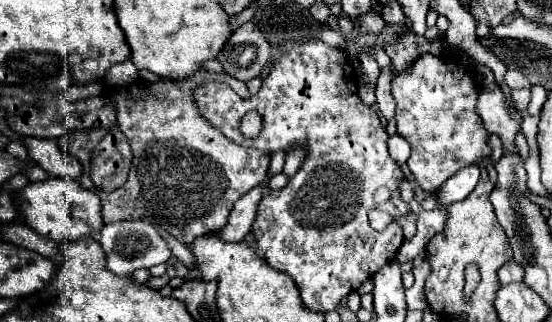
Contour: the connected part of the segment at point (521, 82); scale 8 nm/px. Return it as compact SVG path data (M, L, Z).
M508 68L507 74L505 74L505 82L509 84L510 89L531 88L533 84L529 82L524 74L521 74L521 70L517 68Z

